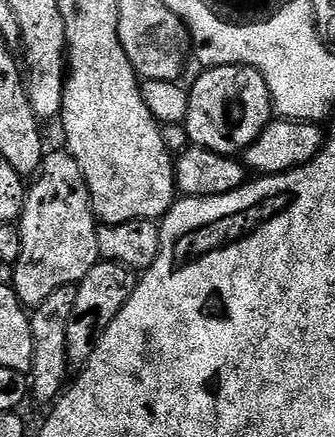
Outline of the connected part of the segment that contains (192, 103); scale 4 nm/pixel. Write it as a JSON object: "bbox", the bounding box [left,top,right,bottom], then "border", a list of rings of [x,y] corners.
{"bbox":[184,63,272,156],"border":[[[239,63],[236,65],[207,67],[201,73],[203,75],[194,84],[189,84],[186,97],[184,126],[190,142],[193,146],[203,147],[221,155],[237,156],[239,153],[245,152],[246,148],[250,147],[252,141],[259,136],[263,128],[272,121],[272,100],[268,85],[260,72]]]}

